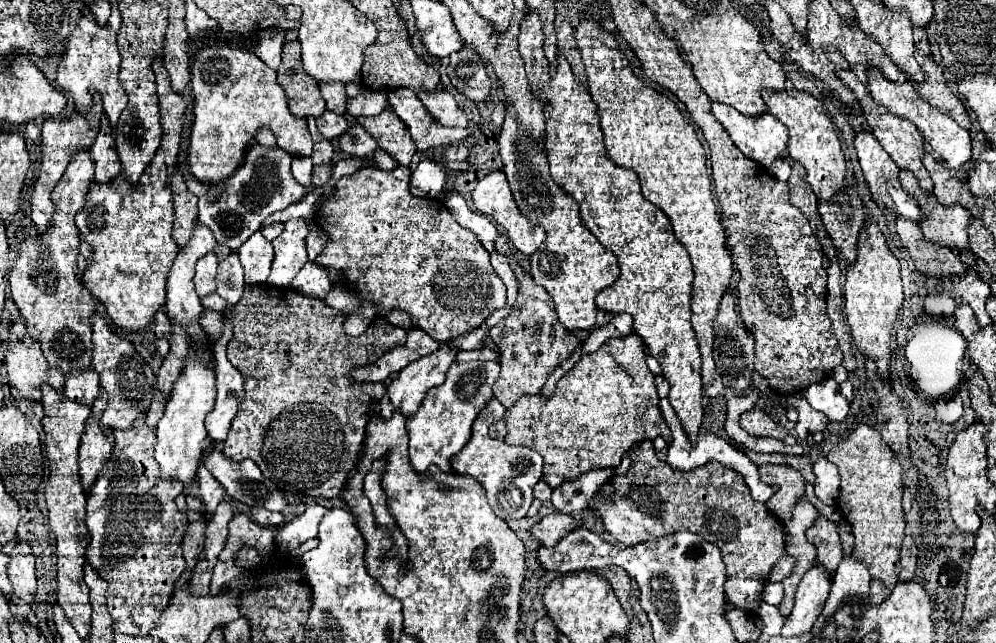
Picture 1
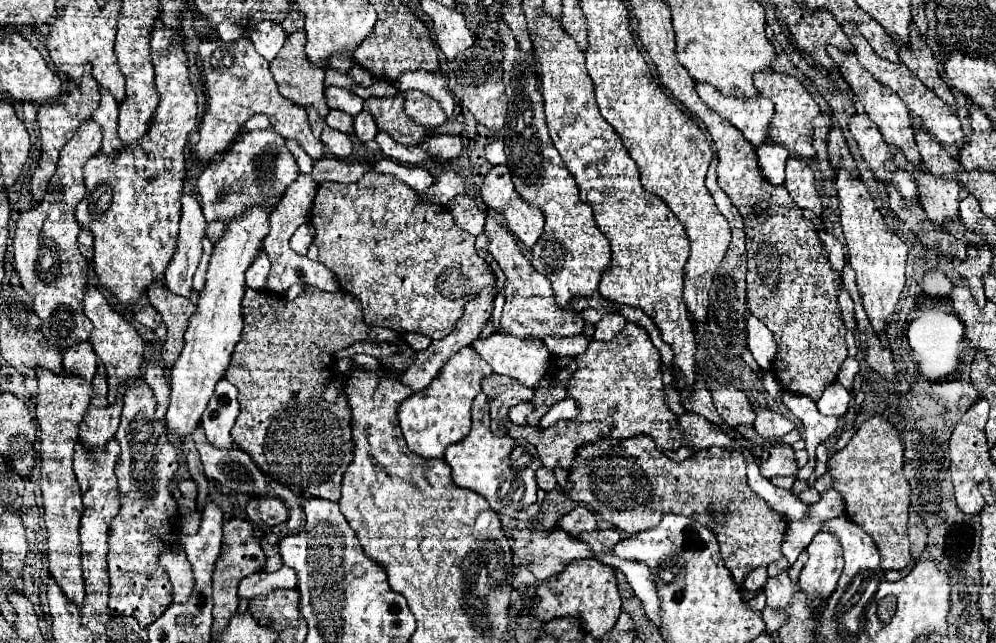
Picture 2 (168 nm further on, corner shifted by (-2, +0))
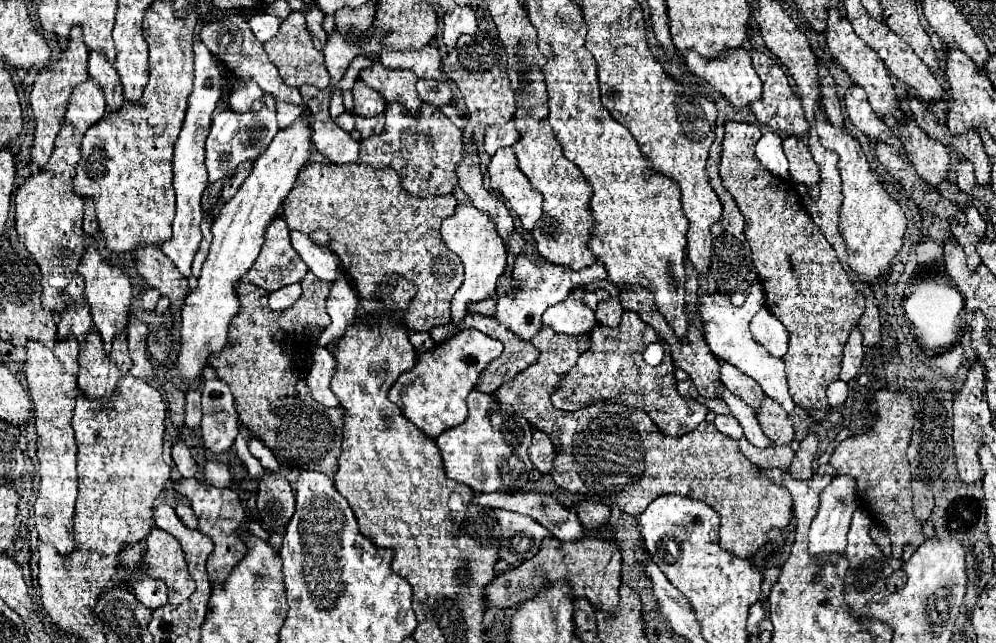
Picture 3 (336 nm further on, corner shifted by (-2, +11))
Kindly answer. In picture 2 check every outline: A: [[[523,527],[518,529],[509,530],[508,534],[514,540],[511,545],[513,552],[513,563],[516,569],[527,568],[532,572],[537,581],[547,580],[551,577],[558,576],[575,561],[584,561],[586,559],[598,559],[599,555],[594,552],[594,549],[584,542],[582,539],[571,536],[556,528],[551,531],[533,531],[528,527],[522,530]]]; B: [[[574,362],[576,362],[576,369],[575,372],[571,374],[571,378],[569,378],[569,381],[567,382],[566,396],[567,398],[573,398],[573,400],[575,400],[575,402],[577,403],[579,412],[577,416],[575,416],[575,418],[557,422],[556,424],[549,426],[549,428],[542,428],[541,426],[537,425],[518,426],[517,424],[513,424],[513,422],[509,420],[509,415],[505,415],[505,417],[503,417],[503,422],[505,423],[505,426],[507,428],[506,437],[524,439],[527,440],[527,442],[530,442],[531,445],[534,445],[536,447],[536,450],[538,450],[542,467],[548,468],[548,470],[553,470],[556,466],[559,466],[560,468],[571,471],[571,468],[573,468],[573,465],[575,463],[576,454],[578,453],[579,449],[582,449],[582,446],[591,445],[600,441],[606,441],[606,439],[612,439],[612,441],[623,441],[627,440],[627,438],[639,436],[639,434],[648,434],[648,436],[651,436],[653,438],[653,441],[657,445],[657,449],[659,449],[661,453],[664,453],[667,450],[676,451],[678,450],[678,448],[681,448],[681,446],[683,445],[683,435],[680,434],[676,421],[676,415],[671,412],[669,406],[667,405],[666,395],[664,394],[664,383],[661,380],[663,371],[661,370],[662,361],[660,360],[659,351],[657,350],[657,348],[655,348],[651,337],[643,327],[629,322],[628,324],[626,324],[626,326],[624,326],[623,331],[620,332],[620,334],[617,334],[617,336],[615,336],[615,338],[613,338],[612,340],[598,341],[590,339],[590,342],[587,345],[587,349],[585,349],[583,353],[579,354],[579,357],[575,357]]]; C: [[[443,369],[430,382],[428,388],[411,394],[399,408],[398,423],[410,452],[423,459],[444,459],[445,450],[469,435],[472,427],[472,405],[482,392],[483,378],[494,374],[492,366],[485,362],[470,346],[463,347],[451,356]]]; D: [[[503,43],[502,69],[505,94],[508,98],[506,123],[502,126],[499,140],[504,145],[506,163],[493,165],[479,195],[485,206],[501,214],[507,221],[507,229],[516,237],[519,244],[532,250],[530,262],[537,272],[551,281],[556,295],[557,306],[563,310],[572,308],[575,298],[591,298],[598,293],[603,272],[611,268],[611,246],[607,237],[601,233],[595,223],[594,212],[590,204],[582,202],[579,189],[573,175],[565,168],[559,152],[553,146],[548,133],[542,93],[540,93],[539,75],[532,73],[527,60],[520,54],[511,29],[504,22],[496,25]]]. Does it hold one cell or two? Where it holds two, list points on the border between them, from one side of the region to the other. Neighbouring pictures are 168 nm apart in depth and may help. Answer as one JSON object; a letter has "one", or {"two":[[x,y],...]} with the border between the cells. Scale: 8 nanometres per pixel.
{"A":"one","B":"one","C":"one","D":{"two":[[506,163],[514,189],[529,205],[536,207],[544,218],[540,236],[531,249]]}}

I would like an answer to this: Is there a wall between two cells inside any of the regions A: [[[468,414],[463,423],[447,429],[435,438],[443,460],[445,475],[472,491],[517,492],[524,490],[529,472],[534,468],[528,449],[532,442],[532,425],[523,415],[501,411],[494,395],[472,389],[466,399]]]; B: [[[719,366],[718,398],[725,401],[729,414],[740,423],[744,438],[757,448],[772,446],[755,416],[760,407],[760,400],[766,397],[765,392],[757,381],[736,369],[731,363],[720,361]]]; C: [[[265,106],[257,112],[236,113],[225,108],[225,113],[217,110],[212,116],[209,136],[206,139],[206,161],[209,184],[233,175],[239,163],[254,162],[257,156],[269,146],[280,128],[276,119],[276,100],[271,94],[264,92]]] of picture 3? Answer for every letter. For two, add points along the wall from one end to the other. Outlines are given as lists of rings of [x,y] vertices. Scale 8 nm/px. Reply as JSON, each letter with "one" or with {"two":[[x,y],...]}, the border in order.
{"A":"one","B":{"two":[[720,383],[738,396],[755,411]]},"C":"one"}

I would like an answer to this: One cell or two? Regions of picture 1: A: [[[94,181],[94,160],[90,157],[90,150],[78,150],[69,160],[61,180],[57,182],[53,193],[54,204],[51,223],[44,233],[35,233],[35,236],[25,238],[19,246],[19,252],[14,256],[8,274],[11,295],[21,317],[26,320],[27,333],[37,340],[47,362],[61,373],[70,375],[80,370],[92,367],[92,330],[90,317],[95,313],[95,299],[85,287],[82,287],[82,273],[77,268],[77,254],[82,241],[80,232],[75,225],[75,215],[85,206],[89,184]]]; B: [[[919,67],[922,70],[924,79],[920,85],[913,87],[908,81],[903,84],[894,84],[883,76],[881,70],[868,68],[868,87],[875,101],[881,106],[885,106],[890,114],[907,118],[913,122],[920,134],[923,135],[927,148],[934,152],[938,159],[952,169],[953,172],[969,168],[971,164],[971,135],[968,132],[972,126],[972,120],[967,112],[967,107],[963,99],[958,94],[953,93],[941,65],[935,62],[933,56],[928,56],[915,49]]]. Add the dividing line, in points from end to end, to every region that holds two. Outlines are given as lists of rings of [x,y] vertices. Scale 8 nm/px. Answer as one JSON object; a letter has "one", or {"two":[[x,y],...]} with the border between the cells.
{"A":"one","B":{"two":[[916,87],[916,91],[924,99],[946,115],[952,117],[967,131]]}}

